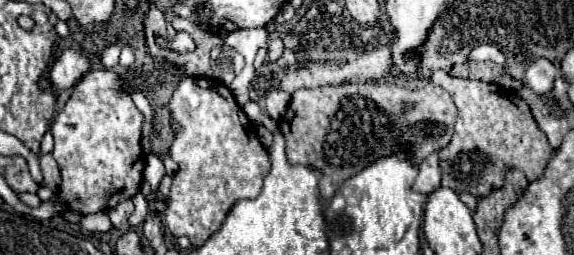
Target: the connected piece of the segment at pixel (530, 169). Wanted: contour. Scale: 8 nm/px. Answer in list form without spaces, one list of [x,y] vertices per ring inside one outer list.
[[[435,70],[431,82],[447,90],[457,106],[457,124],[451,142],[441,148],[441,186],[455,192],[469,192],[475,198],[487,196],[493,188],[503,188],[509,168],[519,168],[527,182],[535,182],[543,176],[543,170],[551,158],[547,136],[539,130],[533,114],[523,98],[513,90],[505,90],[497,84],[481,80],[465,80],[449,76],[445,70]]]

